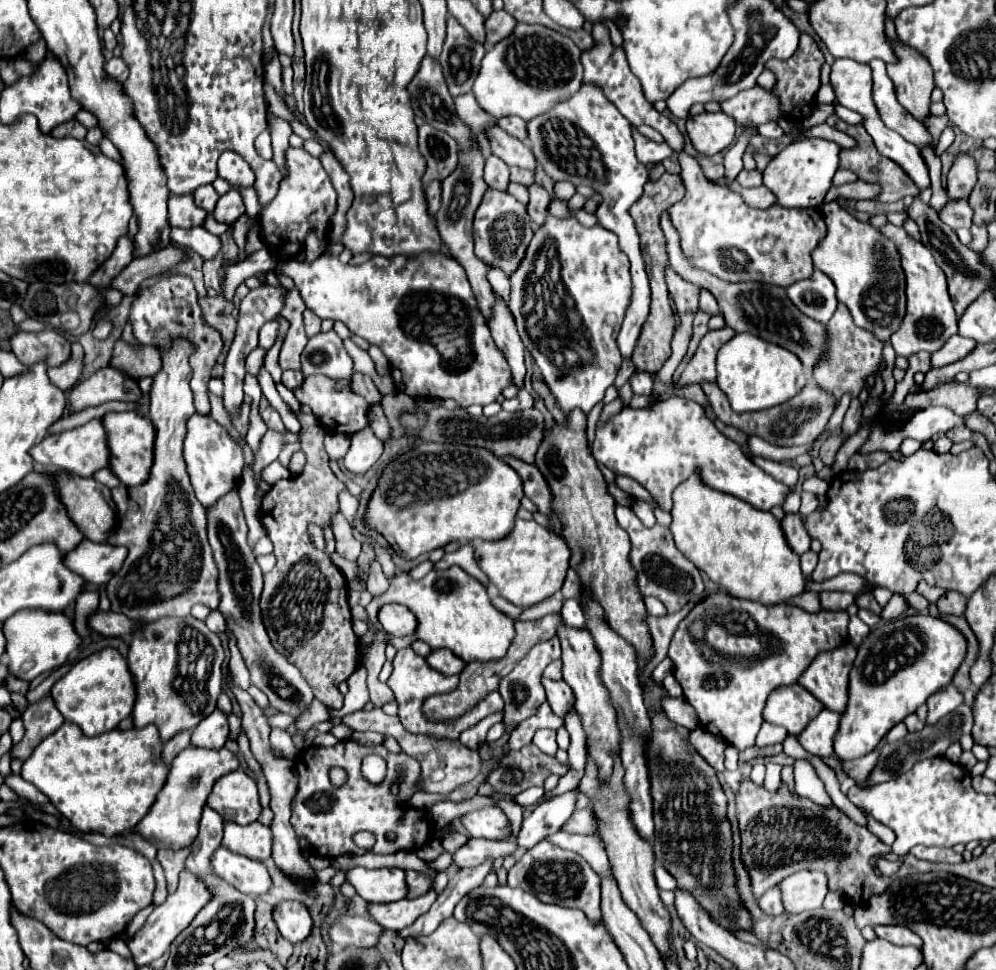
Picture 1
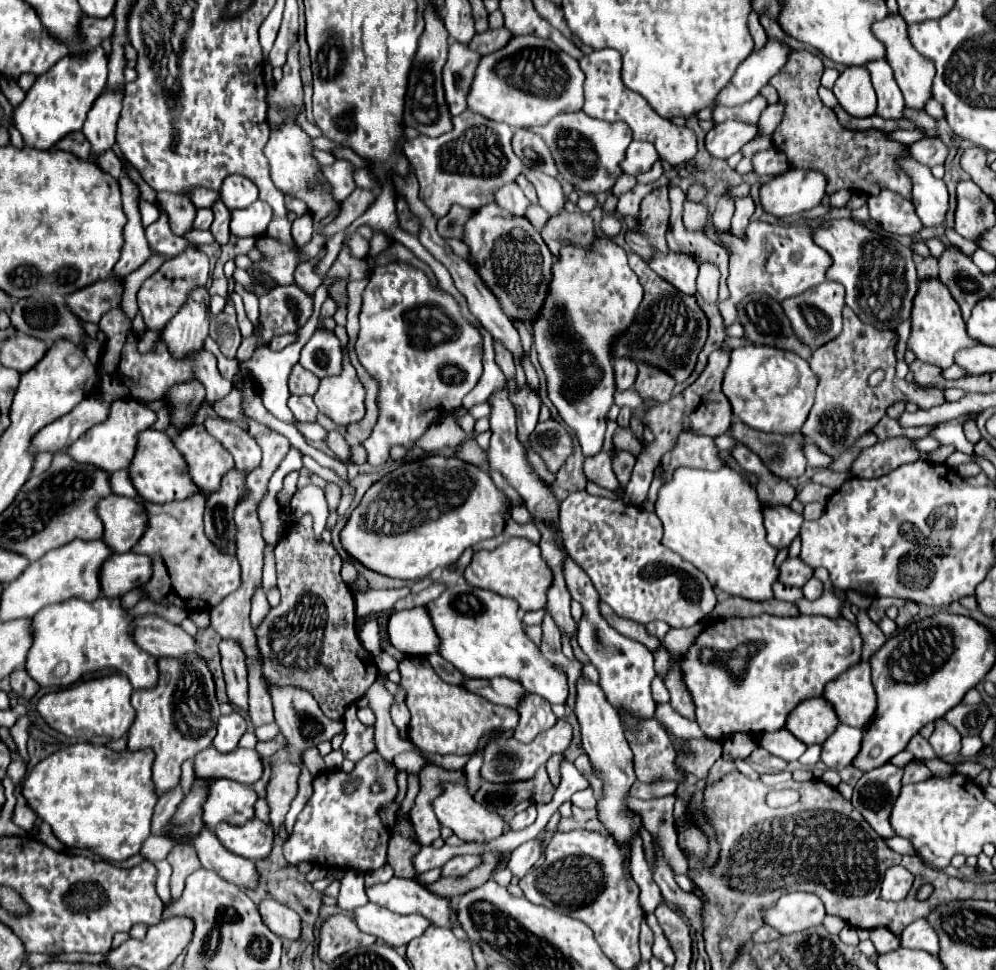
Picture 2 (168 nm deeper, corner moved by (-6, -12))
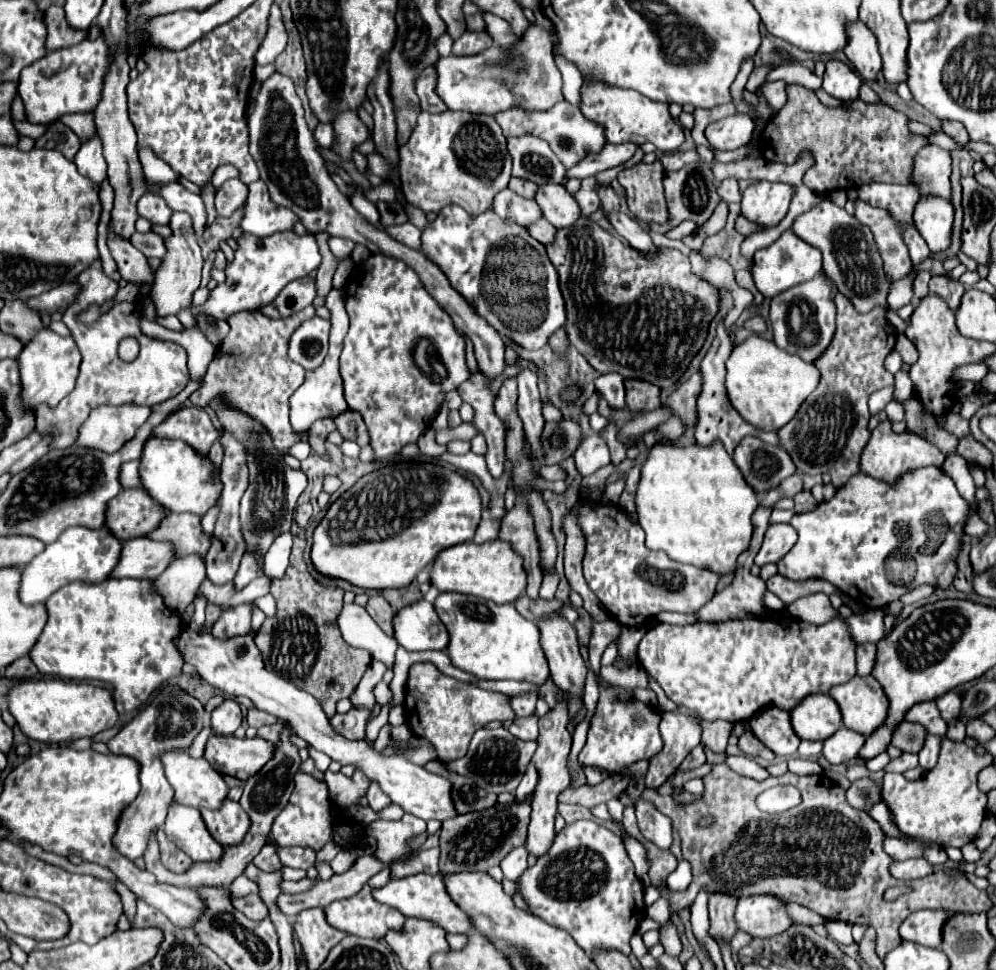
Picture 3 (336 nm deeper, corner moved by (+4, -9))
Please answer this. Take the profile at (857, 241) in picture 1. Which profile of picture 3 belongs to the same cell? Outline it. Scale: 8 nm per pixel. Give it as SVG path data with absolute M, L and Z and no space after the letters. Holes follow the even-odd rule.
M823 199L813 209L801 213L793 221L791 229L803 241L811 243L813 247L819 247L819 251L823 253L825 275L835 283L839 293L843 293L845 297L851 299L851 303L855 305L857 311L867 313L873 307L881 305L887 309L889 323L893 323L893 327L899 333L905 331L905 321L887 307L887 293L889 293L891 283L887 281L887 277L883 273L883 261L879 257L879 251L875 247L869 227L861 225L853 215L849 215L843 207L837 207L831 199Z

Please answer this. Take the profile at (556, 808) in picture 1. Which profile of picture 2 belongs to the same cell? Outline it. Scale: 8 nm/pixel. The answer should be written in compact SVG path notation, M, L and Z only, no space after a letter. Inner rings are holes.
M533 838L511 852L509 870L513 872L513 876L523 878L527 870L541 858L541 854L543 854L543 838Z

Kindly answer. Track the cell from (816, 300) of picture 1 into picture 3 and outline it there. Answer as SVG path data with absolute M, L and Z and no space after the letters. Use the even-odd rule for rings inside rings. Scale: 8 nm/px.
M819 273L817 277L813 277L813 281L799 283L797 287L791 287L789 291L775 295L771 299L769 309L775 345L793 355L799 355L807 363L815 363L817 357L821 357L829 347L835 333L835 303L833 303L835 293L837 293L835 283L823 273Z

